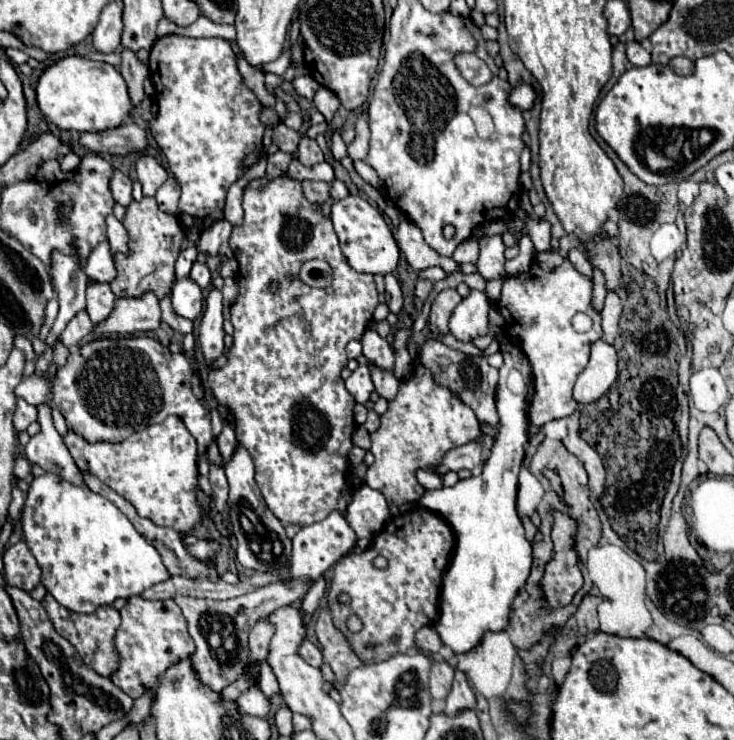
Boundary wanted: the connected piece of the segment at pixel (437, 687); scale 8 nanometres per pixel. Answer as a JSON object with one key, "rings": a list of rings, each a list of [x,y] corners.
{"rings":[[[434,661],[430,671],[430,695],[434,699],[444,699],[452,685],[452,677],[454,667],[450,667],[446,661]]]}

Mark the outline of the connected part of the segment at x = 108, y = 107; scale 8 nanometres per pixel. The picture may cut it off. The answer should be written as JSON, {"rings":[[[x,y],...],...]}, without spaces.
{"rings":[[[68,55],[58,59],[54,65],[46,67],[36,85],[40,111],[58,129],[78,129],[78,131],[102,131],[122,125],[130,113],[130,99],[126,91],[126,81],[116,67],[102,61],[92,61],[80,55]]]}

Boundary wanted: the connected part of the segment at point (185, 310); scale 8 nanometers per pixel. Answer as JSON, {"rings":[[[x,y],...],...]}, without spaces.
{"rings":[[[182,279],[182,281],[174,283],[172,307],[174,307],[176,315],[194,321],[202,311],[202,301],[204,301],[202,291],[192,279]]]}

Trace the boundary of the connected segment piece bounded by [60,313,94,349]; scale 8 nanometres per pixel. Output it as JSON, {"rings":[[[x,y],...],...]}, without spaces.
{"rings":[[[78,313],[78,315],[68,323],[68,327],[64,329],[60,341],[62,341],[62,345],[66,345],[68,349],[78,347],[78,343],[80,343],[84,337],[88,337],[88,335],[92,333],[92,329],[94,329],[94,325],[92,325],[90,317],[88,317],[86,313]]]}

